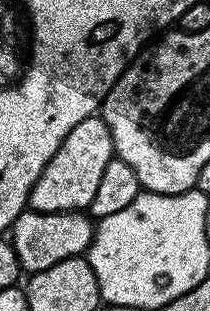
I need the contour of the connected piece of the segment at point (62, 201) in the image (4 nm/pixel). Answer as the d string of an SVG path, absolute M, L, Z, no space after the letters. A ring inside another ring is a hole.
M92 116L81 120L65 136L61 148L53 152L53 160L45 164L37 184L33 184L29 199L30 209L37 212L65 212L73 210L83 212L90 207L94 194L105 173L105 164L114 155L113 136L109 136L109 128L102 116Z

